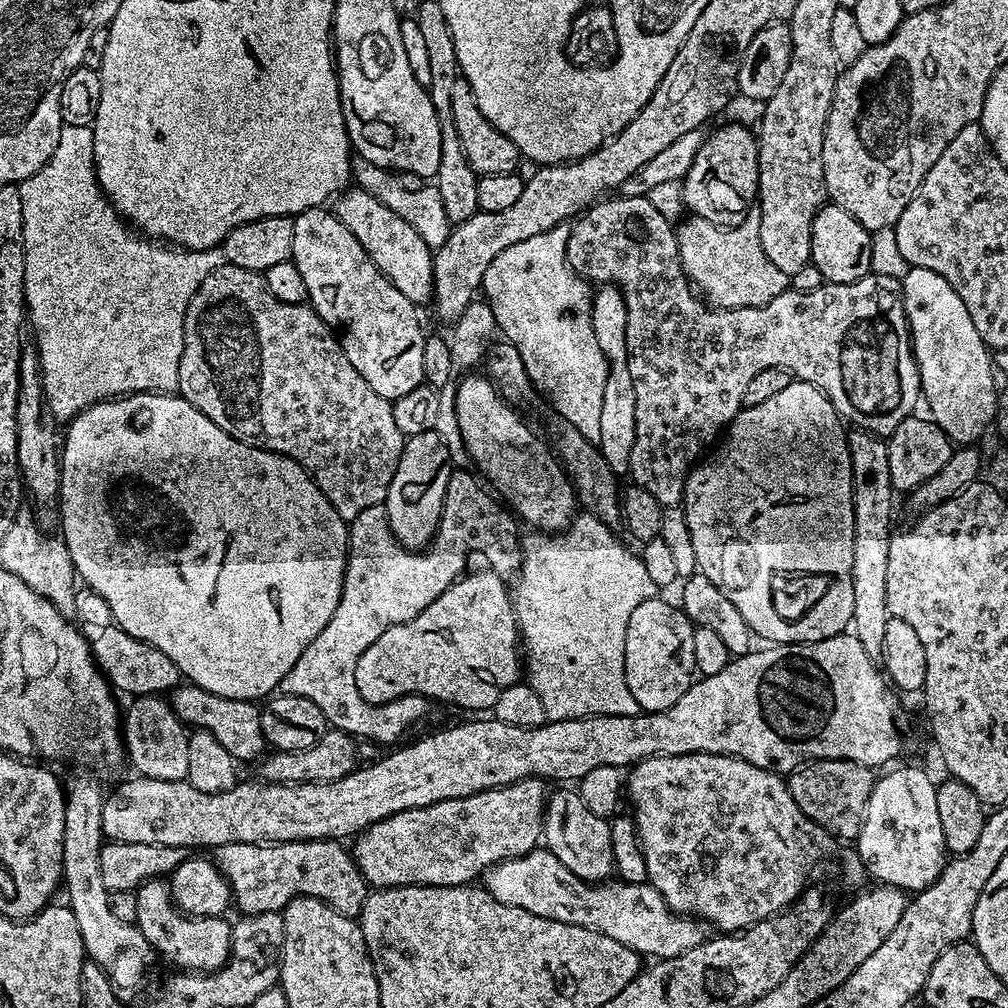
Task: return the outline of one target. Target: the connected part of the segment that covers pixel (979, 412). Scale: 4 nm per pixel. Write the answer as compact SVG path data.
M909 267L901 279L903 304L907 312L909 332L912 335L912 348L919 366L921 393L928 404L933 423L939 425L953 443L969 445L976 442L986 428L990 428L996 418L999 400L998 383L994 358L987 344L974 327L973 319L962 298L946 281L946 278L926 267Z

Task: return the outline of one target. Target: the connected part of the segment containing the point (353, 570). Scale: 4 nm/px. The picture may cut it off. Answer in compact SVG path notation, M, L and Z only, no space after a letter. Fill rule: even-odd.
M453 471L446 482L440 524L430 547L424 551L409 550L398 542L388 525L388 511L383 504L366 506L366 510L352 519L348 524L344 589L340 592L338 606L322 634L302 650L302 658L298 658L290 674L286 674L283 691L310 698L322 714L326 714L333 729L349 732L357 738L366 736L387 746L395 745L403 732L410 731L427 714L430 700L426 696L403 696L385 704L371 704L358 690L356 667L361 654L387 628L410 622L410 618L426 610L434 598L465 575L472 552L477 552L488 563L485 565L499 576L512 578L519 573L521 533L516 533L513 513L485 488L470 473Z

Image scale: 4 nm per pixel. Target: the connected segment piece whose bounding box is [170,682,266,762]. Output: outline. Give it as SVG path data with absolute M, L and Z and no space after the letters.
M184 682L171 693L170 703L178 719L185 725L208 730L237 762L255 761L265 755L266 741L262 732L260 708L253 701L210 694L194 683Z

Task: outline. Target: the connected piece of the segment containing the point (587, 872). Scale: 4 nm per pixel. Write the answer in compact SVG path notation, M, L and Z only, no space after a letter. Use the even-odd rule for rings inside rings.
M579 791L556 792L547 797L544 806L544 830L542 833L543 843L549 852L553 852L564 866L580 878L589 882L604 882L613 875L614 846L610 844L610 823L605 817L594 814L586 802L582 802Z

